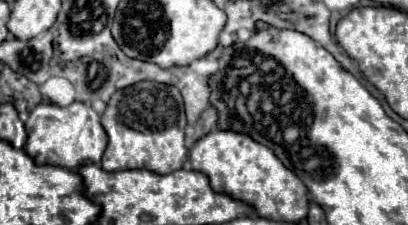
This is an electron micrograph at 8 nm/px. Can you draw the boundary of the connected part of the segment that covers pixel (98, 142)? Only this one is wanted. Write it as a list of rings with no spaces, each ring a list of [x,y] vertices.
[[[72,102],[70,106],[38,104],[26,120],[26,152],[36,164],[52,164],[68,170],[76,170],[82,164],[100,164],[108,136],[100,124],[100,116],[82,102]]]

